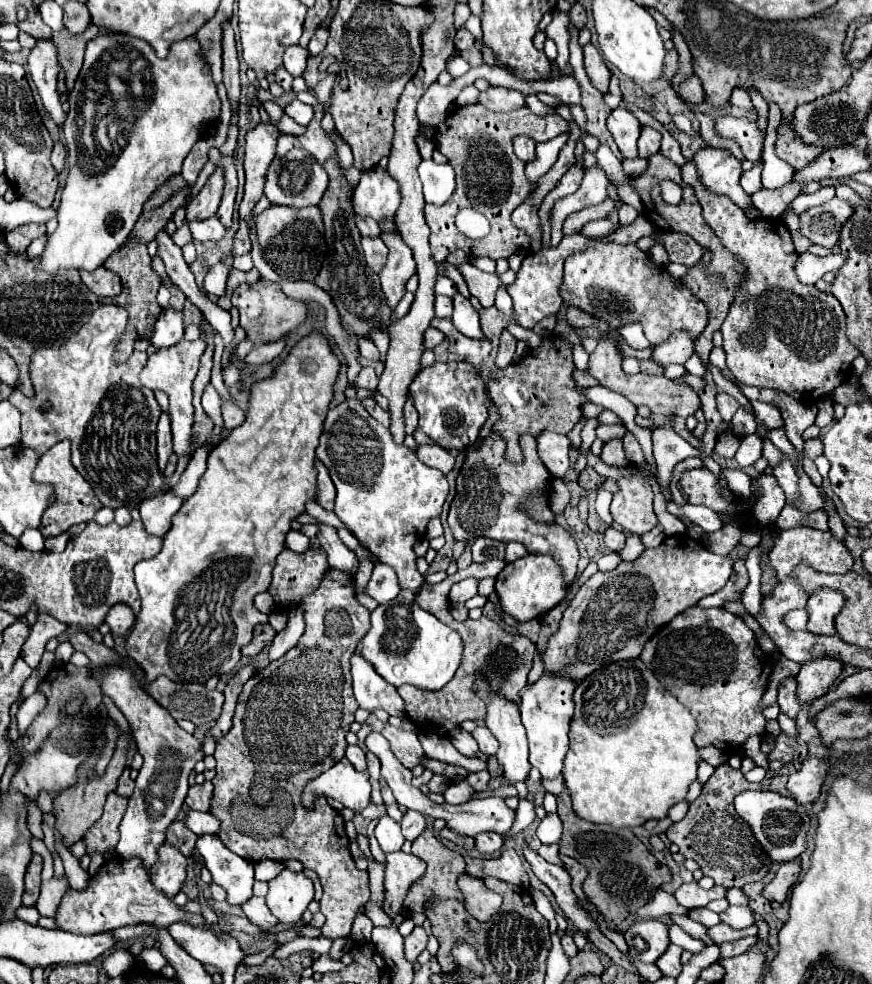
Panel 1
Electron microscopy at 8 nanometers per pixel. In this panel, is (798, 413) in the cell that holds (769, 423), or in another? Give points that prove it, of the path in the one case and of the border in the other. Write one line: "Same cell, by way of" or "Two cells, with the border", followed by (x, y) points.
Two cells, with the border (751, 402), (761, 401), (770, 405), (774, 405), (774, 407), (777, 407), (780, 410), (782, 417), (784, 418), (784, 428)

